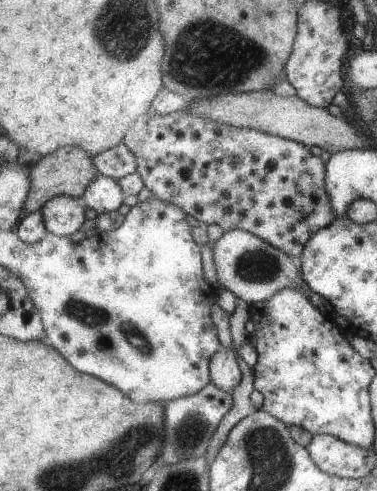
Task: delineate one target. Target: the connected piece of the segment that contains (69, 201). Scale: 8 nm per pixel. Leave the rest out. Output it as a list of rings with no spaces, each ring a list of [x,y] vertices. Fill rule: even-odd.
[[[55,196],[42,209],[48,233],[59,237],[75,234],[85,224],[85,208],[73,196]]]

